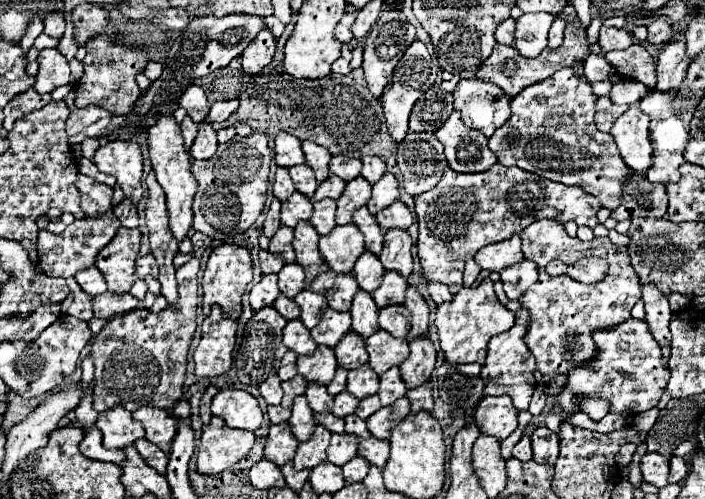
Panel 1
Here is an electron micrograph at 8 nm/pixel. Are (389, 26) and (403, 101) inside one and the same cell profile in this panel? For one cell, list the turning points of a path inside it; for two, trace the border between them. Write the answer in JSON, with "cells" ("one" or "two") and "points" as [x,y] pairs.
{"cells":"two","points":[[380,99],[387,85],[391,82],[391,77],[398,60],[402,58],[404,52],[416,39]]}

